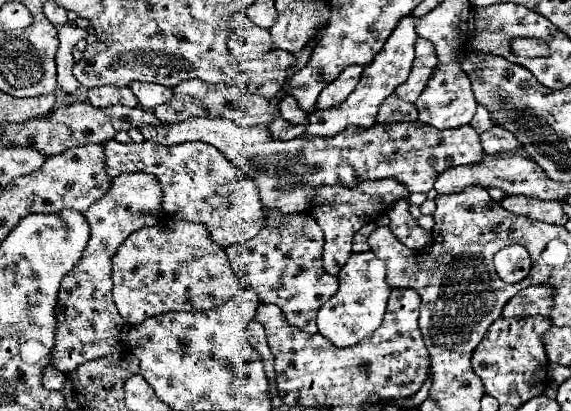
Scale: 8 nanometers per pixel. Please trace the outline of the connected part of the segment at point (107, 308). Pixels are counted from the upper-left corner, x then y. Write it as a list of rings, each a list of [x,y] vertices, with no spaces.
[[[123,173],[113,181],[111,191],[89,207],[85,213],[91,227],[85,257],[77,269],[65,277],[57,301],[57,337],[53,349],[53,367],[67,373],[81,363],[107,357],[127,349],[127,333],[131,325],[119,315],[111,299],[111,257],[113,251],[137,229],[151,227],[163,221],[163,189],[157,177],[149,173]]]

